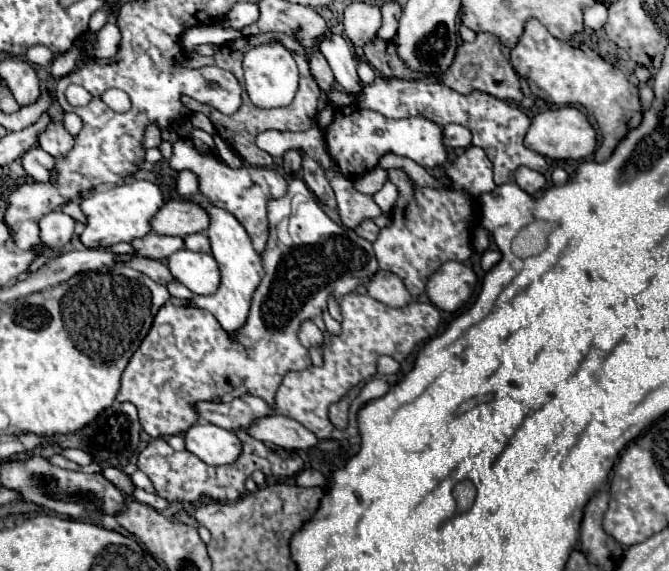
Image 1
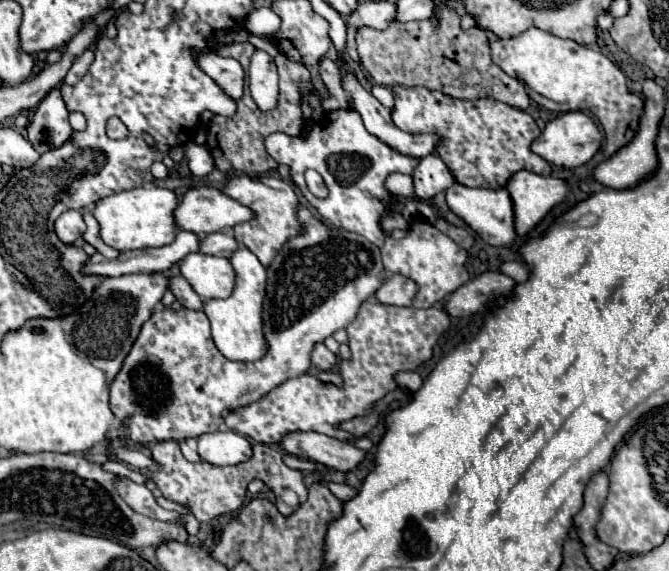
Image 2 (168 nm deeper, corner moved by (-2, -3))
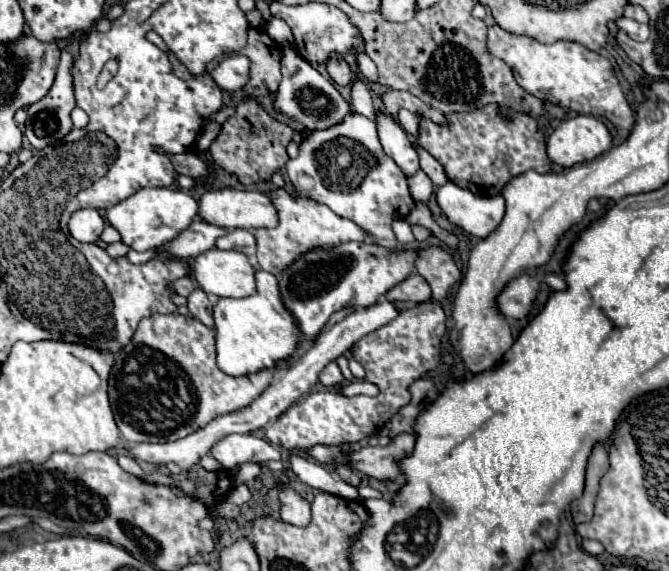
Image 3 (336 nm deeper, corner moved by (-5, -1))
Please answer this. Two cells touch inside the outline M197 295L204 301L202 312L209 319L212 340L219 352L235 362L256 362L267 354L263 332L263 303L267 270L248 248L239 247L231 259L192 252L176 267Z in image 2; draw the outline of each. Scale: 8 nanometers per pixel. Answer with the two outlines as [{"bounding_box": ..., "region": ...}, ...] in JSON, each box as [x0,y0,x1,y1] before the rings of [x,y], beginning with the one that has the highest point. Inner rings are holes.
[{"bounding_box":[202,247,267,362],"region":[[[239,247],[230,262],[236,272],[235,290],[231,296],[204,301],[202,312],[209,319],[212,340],[219,352],[235,362],[256,362],[267,354],[263,332],[263,303],[266,295],[267,270],[248,248]]]},{"bounding_box":[176,252,236,301],"region":[[[192,252],[176,267],[203,301],[231,296],[236,285],[236,272],[229,258]]]}]

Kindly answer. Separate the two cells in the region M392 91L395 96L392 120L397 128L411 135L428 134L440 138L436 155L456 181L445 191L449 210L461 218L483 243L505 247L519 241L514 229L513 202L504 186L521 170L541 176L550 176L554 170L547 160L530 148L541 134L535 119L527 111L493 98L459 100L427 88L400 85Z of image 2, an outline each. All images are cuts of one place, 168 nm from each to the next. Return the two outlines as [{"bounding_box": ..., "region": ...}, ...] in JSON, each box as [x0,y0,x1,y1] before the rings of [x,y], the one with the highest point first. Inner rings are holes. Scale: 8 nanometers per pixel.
[{"bounding_box":[392,86,553,190],"region":[[[395,86],[392,120],[395,126],[411,135],[428,134],[439,137],[436,155],[443,160],[458,184],[470,188],[498,190],[506,186],[511,176],[528,170],[550,176],[553,166],[531,150],[531,143],[541,130],[527,111],[513,108],[493,98],[459,100],[442,92],[422,87]]]},{"bounding_box":[445,181,519,247],"region":[[[456,181],[445,191],[445,202],[449,210],[461,218],[483,243],[493,247],[505,247],[519,241],[514,229],[513,202],[506,188],[498,190],[470,188]]]}]

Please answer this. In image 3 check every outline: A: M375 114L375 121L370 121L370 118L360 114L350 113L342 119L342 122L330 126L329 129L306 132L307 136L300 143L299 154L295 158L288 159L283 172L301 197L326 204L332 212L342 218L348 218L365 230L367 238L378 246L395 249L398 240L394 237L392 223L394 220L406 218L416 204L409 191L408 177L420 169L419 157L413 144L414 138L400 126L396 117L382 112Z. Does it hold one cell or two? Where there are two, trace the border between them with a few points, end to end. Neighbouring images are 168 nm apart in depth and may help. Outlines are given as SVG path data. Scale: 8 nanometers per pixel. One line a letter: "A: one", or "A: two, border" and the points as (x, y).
A: two, border (375, 121), (377, 138), (381, 148), (407, 177)

